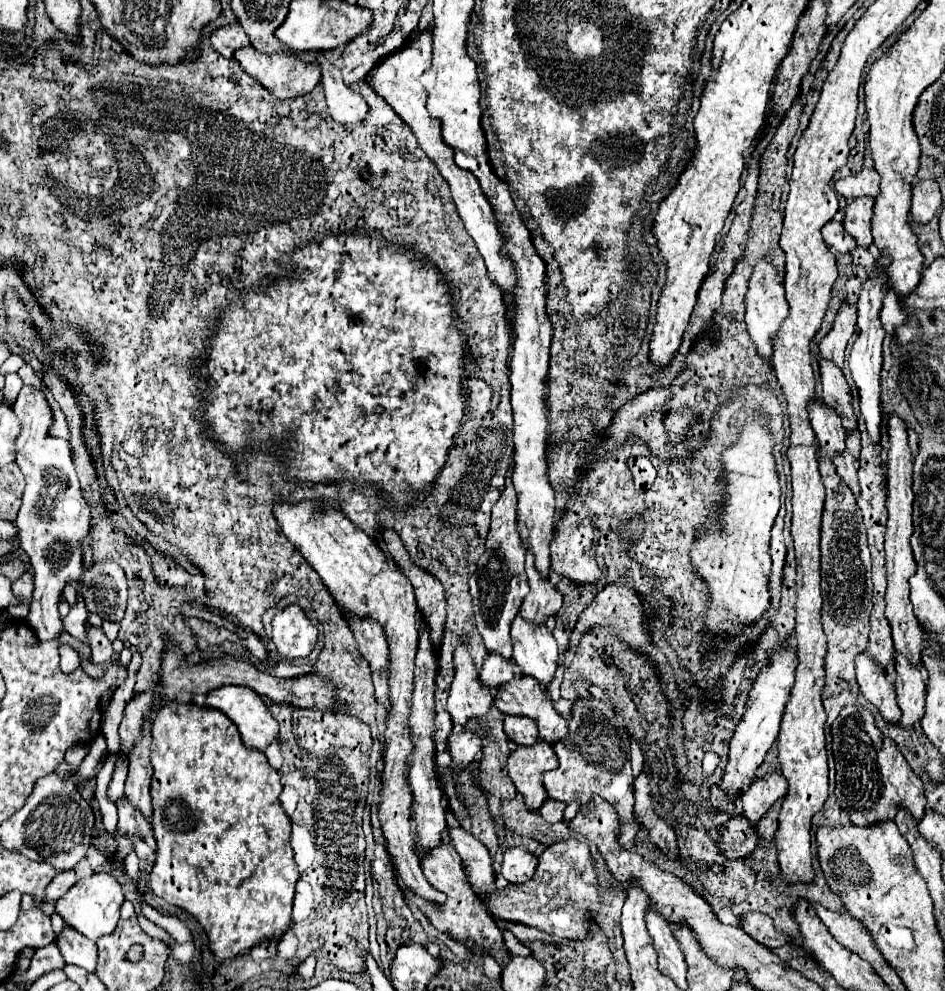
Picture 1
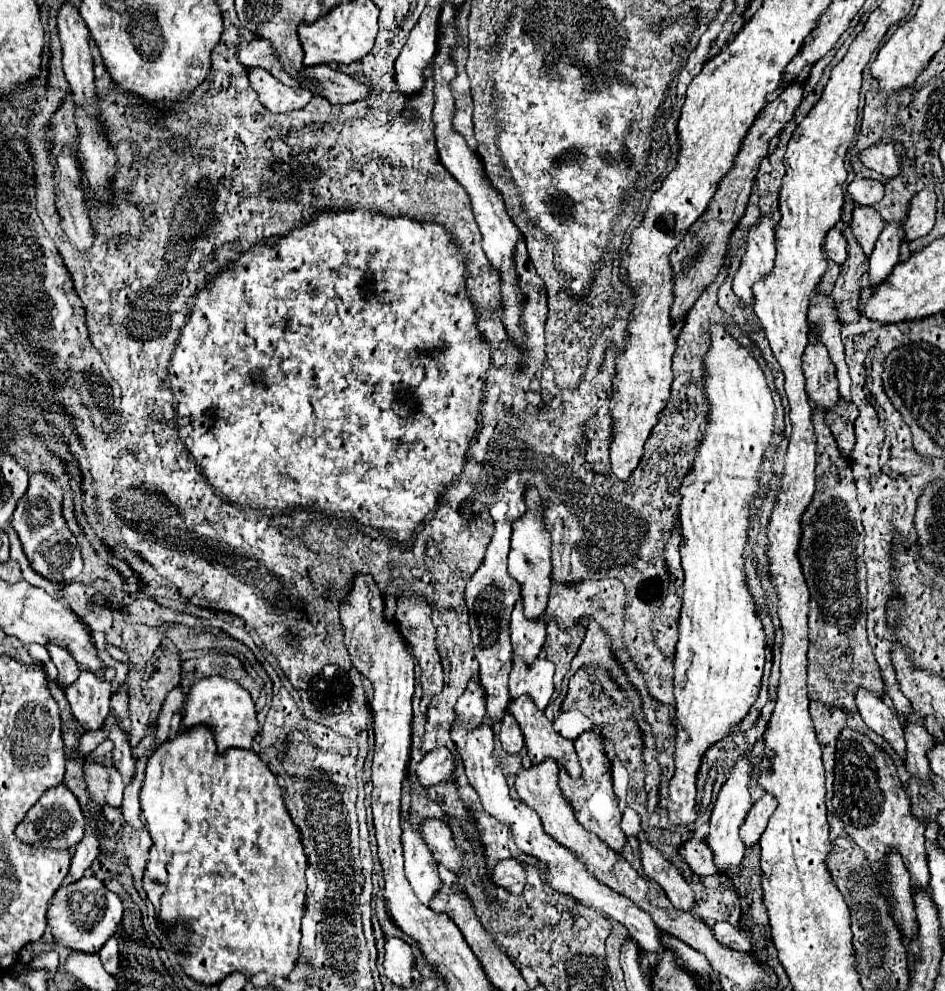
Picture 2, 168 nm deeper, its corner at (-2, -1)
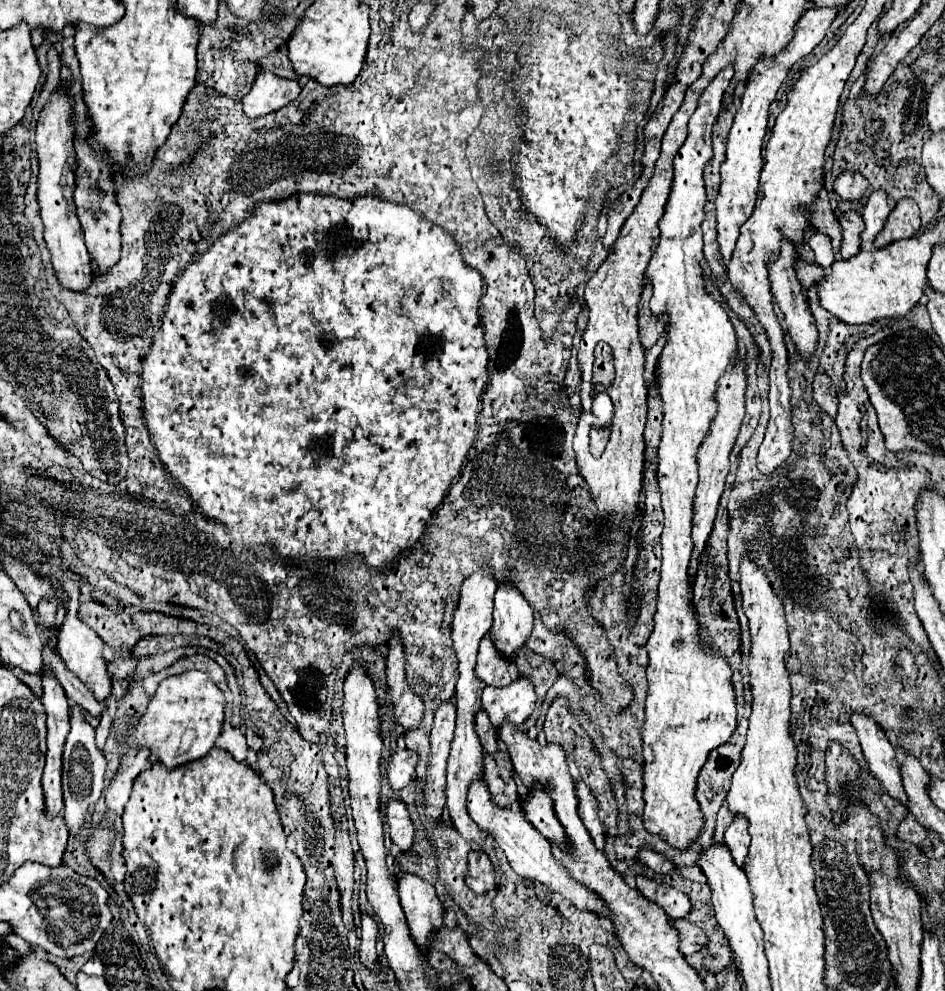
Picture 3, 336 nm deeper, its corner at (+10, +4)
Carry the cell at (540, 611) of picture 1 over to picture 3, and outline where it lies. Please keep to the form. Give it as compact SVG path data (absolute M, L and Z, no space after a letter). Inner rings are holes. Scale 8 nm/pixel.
M489 634L481 640L479 654L477 654L477 666L475 666L477 678L483 680L487 686L507 686L517 678L517 668L513 662L507 662L489 640Z

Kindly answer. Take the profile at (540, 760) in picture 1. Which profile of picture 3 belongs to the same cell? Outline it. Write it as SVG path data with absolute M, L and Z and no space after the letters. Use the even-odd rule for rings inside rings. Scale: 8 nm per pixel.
M535 788L529 792L525 804L523 804L523 812L527 816L527 820L549 840L559 844L561 848L567 846L565 840L565 832L563 826L557 822L557 816L553 816L553 804L549 800L549 796L545 792L541 792L541 788Z

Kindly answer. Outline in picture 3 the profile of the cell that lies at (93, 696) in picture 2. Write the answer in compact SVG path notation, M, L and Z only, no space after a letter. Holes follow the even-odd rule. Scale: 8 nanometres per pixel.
M71 708L71 732L65 742L63 752L63 798L65 798L65 822L69 830L83 830L87 818L93 812L101 792L103 792L103 774L105 774L105 758L101 750L95 746L95 730L83 720L83 708Z

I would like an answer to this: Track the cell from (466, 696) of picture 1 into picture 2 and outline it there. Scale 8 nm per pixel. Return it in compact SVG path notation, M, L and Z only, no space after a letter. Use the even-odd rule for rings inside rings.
M453 721L451 739L457 745L459 757L465 765L467 779L475 787L475 791L479 793L485 811L511 827L513 839L523 853L539 859L541 867L547 869L547 883L555 891L571 895L579 903L583 903L587 907L595 907L595 909L603 911L605 915L609 915L611 919L621 921L643 949L653 951L653 953L661 951L663 949L661 929L655 925L653 917L649 917L649 913L643 913L643 909L637 909L637 905L633 905L633 901L629 901L627 897L621 897L621 893L609 889L609 885L603 885L601 881L597 881L597 877L593 877L593 873L589 873L585 869L585 863L581 861L581 857L577 857L577 853L573 853L571 849L565 849L563 845L553 841L553 837L549 837L543 831L543 825L541 825L541 821L539 821L539 817L533 809L529 809L521 801L511 799L509 785L507 785L507 781L501 773L501 767L495 761L495 757L491 755L491 751L493 751L493 729L491 729L489 721L481 721L481 725L477 729L461 729L461 725L457 725L457 721Z

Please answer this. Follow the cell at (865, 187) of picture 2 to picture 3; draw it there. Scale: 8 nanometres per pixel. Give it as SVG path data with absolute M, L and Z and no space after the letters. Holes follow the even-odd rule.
M843 170L833 184L837 196L841 196L843 200L861 200L867 186L869 186L867 178L863 178L859 172L849 172L849 170Z

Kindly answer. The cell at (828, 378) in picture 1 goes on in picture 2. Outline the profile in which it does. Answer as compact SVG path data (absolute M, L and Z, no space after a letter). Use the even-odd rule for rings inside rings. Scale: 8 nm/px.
M815 293L811 299L809 313L807 313L807 321L811 327L811 337L815 337L817 341L821 341L821 345L827 347L829 359L835 365L835 375L839 381L839 395L841 395L841 399L845 399L849 403L851 401L851 391L849 391L851 379L849 379L849 371L845 365L845 357L843 357L841 323L833 315L831 299Z

